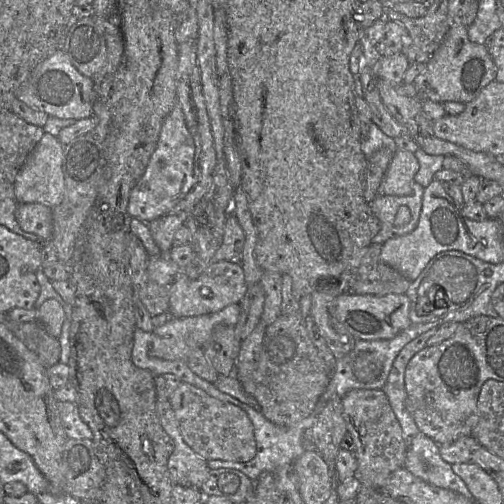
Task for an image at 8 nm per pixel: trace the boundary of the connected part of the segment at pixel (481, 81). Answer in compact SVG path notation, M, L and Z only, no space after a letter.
M451 25L438 49L412 84L422 100L436 103L454 101L466 104L473 100L488 83L495 80L495 74L493 57L485 45L469 40L466 26Z

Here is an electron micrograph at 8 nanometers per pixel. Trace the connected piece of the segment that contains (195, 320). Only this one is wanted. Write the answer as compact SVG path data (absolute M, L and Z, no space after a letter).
M231 304L218 312L202 316L185 318L170 317L162 325L154 328L148 354L151 357L164 360L185 361L190 351L204 346L216 326L235 326L239 315L239 304Z

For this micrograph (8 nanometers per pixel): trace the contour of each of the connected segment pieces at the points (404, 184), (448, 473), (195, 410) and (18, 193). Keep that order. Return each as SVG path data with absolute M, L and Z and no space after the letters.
M397 150L393 154L379 187L379 194L393 196L411 195L418 169L419 163L414 153Z
M420 431L410 441L404 464L409 472L420 479L472 499L472 494L464 481L453 472L453 464L447 463L441 458L439 445Z
M184 382L175 389L169 401L184 441L204 460L248 462L255 457L253 424L240 407L216 399L202 389Z
M44 133L42 139L27 157L14 182L15 200L18 203L41 203L50 208L59 205L65 193L63 175L64 146L57 137Z

